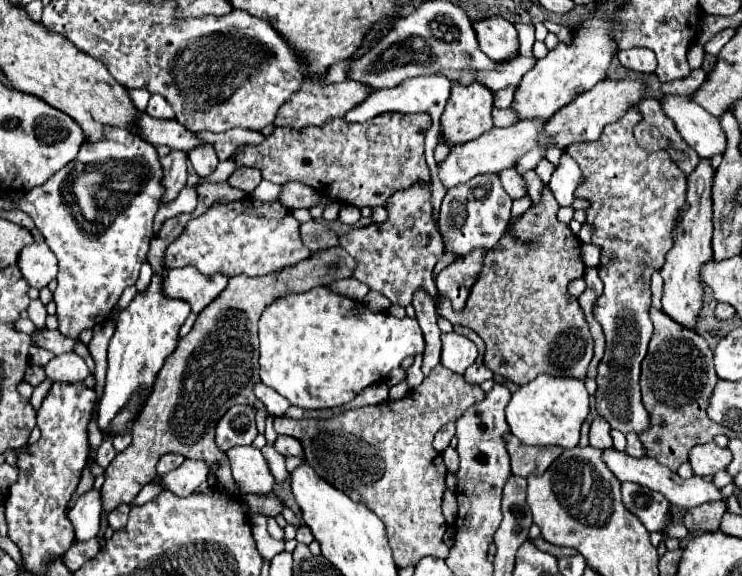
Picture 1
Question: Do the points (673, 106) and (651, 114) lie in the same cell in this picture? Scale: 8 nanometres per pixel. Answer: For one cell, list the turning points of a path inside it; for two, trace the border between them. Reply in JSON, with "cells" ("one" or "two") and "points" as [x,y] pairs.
{"cells":"two","points":[[659,100],[664,115],[667,115],[674,122],[682,139],[701,158]]}

